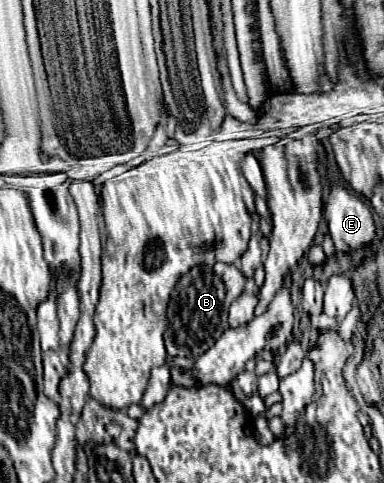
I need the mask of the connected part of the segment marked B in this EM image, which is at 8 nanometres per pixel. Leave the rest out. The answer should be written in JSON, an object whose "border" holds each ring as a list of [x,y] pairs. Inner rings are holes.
{"border":[[[216,262],[214,266],[196,266],[184,274],[168,304],[168,328],[164,332],[164,344],[168,356],[188,358],[202,356],[220,334],[228,328],[228,308],[244,290],[244,274],[234,264]]]}

